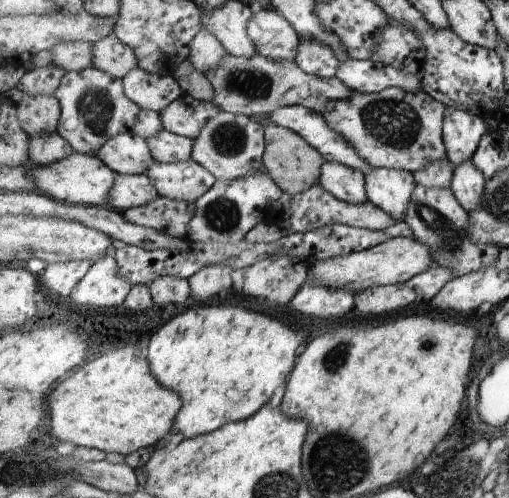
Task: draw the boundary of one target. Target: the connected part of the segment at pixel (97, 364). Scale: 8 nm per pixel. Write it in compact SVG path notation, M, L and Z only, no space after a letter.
M128 346L90 360L58 386L50 398L52 434L78 446L132 454L162 440L172 430L180 408L182 398L154 378L148 358L138 348Z

